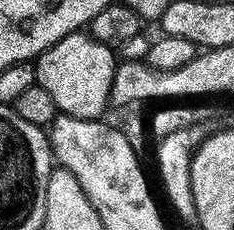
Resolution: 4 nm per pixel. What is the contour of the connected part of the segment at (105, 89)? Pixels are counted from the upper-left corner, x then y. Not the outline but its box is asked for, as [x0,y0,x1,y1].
[36,30,118,119]

